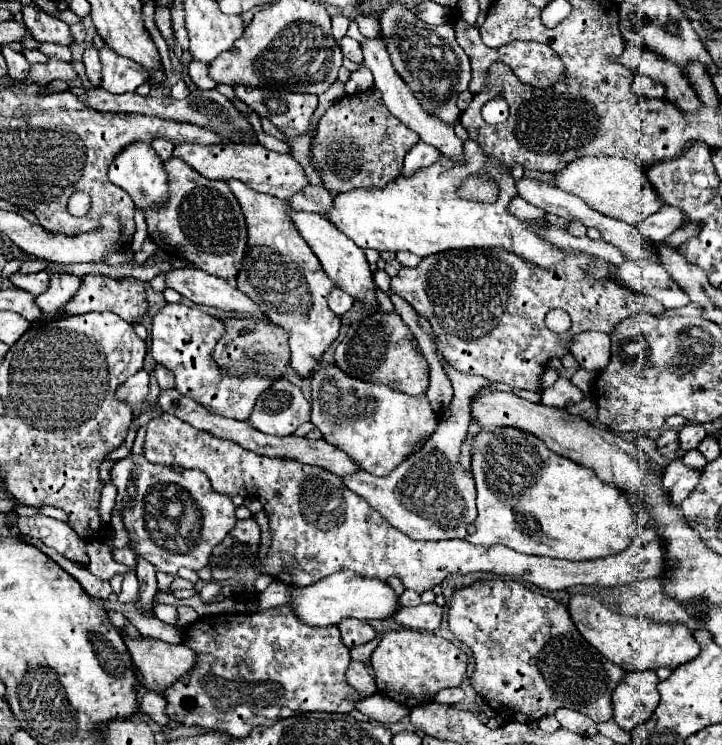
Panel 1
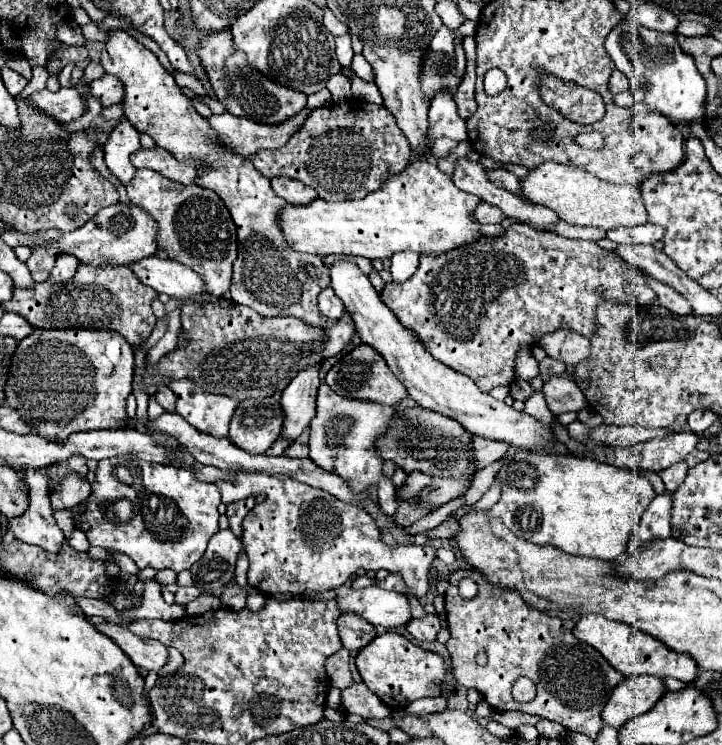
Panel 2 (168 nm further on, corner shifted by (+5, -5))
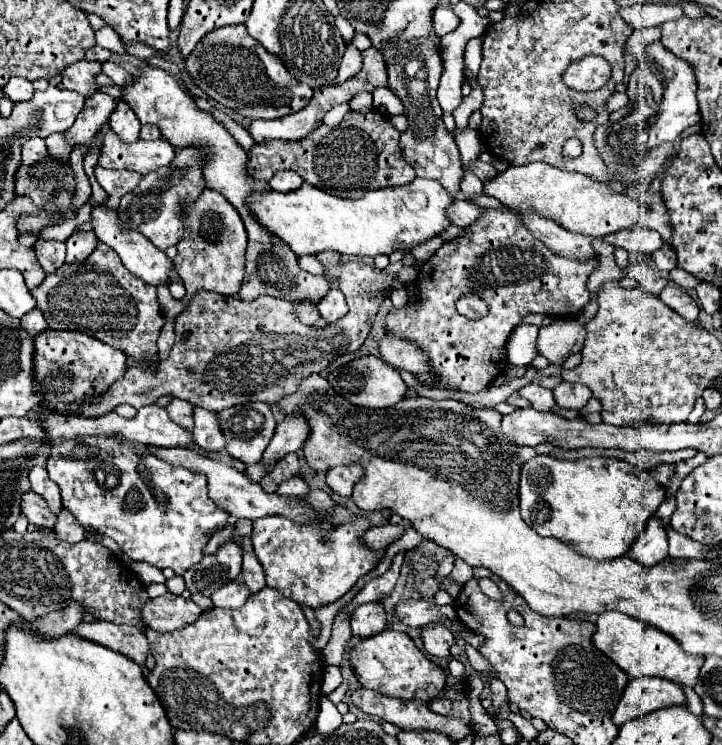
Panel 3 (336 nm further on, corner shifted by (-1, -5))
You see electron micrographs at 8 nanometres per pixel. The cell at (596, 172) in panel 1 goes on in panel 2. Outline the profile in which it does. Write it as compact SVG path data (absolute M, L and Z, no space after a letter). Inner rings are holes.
M558 162L540 164L524 178L524 194L528 194L528 198L532 198L534 202L552 208L560 220L576 226L596 226L612 230L620 226L640 226L646 222L646 210L638 186L612 184L576 166L564 166Z

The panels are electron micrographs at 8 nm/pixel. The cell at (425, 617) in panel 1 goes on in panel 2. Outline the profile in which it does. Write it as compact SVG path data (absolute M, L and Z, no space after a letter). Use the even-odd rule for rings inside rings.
M426 614L424 618L412 618L406 624L406 630L416 638L416 640L436 640L436 634L440 630L440 620L436 614Z

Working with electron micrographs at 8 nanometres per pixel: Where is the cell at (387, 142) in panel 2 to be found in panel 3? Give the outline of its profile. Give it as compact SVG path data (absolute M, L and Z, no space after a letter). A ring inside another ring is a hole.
M350 110L336 128L322 124L302 140L270 140L256 144L248 152L246 172L256 180L268 182L268 178L272 178L272 174L278 170L294 170L306 182L324 192L342 198L360 198L370 190L402 186L416 178L414 168L402 158L398 140L400 132L378 110L370 110L366 114L356 114Z

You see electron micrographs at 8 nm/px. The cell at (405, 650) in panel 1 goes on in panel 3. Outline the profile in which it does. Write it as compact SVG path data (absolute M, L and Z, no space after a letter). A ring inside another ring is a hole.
M382 630L370 638L360 640L350 650L350 664L364 688L376 690L386 696L396 696L402 700L434 700L446 682L446 674L440 666L432 664L412 642L412 638L404 632L396 630Z

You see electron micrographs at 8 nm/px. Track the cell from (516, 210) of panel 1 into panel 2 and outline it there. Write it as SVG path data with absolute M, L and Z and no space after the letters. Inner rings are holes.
M480 202L480 208L476 208L476 218L486 224L502 224L502 220L506 220L504 212L498 206L490 206L486 202Z

